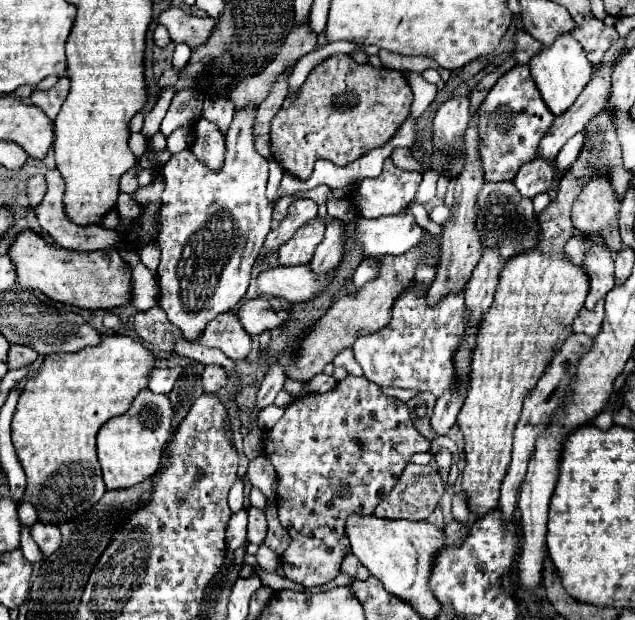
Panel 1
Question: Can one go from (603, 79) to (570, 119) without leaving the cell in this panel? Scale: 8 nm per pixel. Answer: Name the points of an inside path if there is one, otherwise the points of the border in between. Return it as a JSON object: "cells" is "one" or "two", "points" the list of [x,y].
{"cells":"one","points":[[591,101]]}

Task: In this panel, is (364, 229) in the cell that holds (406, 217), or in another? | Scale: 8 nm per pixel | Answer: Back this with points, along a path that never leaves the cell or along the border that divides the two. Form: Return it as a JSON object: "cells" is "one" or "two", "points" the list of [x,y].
{"cells":"one","points":[[388,231]]}

